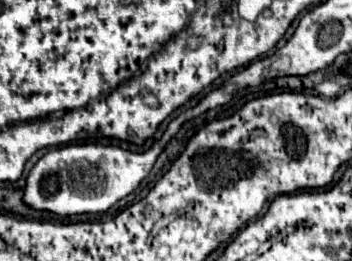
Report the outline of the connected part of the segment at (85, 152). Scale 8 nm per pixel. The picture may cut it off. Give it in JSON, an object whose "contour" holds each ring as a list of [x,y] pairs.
{"contour":[[[214,89],[203,97],[196,106],[182,112],[173,119],[158,143],[154,143],[146,153],[124,151],[116,145],[68,145],[50,149],[40,161],[32,167],[22,201],[38,211],[50,211],[60,217],[76,215],[76,213],[104,213],[116,201],[130,195],[140,181],[150,173],[158,155],[164,151],[167,143],[177,134],[181,126],[218,106],[225,105],[228,100],[220,89]]]}

